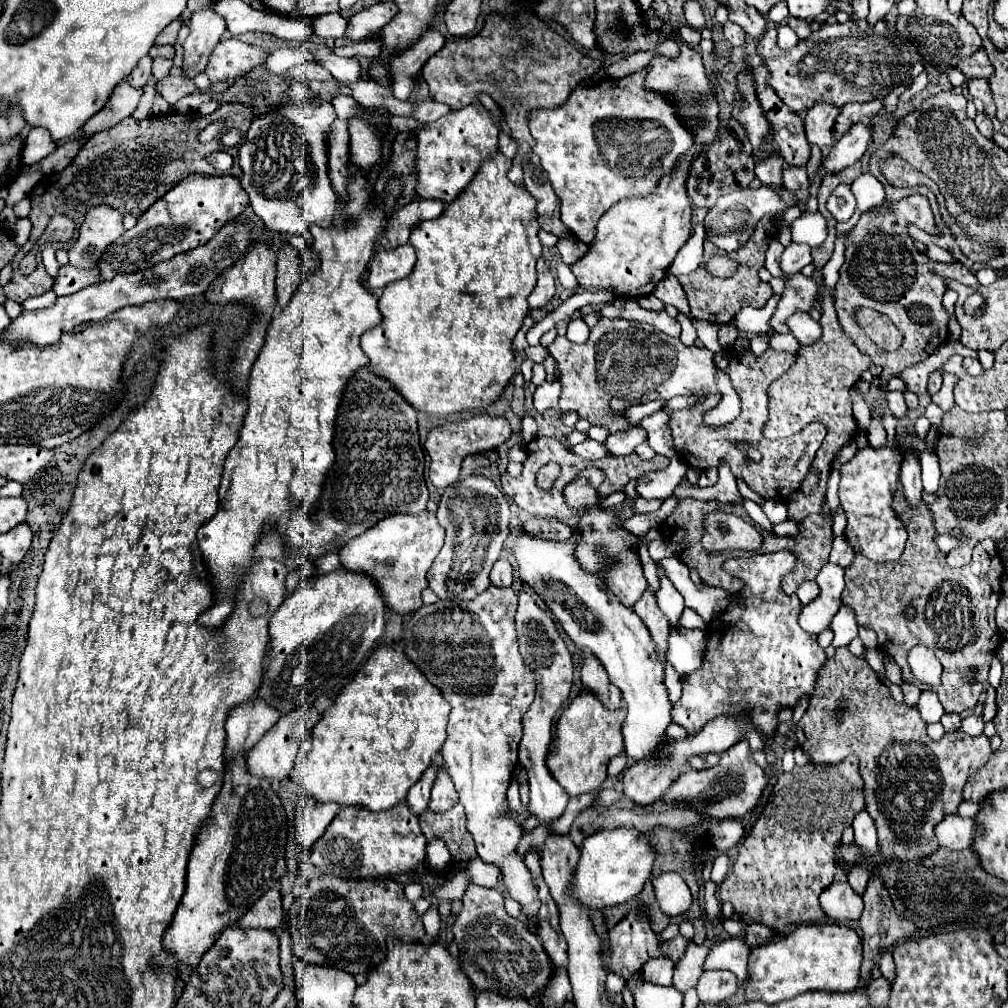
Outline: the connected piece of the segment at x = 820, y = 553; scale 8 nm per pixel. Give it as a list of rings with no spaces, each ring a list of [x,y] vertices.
[[[823,505],[825,517],[811,515],[801,523],[801,529],[809,529],[809,539],[807,533],[803,531],[797,539],[793,539],[795,555],[799,555],[799,563],[793,573],[787,573],[782,581],[782,589],[787,595],[793,595],[795,589],[807,580],[815,580],[821,568],[829,561],[829,551],[831,551],[831,515],[827,505]]]

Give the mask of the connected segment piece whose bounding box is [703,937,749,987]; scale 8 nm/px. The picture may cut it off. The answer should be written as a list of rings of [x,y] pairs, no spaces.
[[[729,937],[709,951],[703,969],[724,968],[733,971],[737,975],[739,987],[741,987],[745,981],[745,973],[747,973],[747,961],[749,961],[749,947],[745,945],[745,941],[741,941],[737,937]]]

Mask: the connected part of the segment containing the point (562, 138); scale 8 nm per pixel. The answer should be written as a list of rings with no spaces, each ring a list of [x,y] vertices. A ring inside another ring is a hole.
[[[641,69],[623,79],[599,81],[591,87],[577,87],[571,91],[571,99],[563,103],[563,107],[553,107],[547,111],[535,111],[529,119],[529,131],[537,141],[533,151],[539,155],[543,169],[549,173],[549,181],[555,187],[555,195],[561,199],[561,221],[573,231],[577,239],[589,245],[595,239],[595,225],[617,201],[625,197],[647,197],[655,191],[659,179],[667,175],[679,157],[687,153],[693,145],[691,129],[687,129],[679,113],[675,111],[669,95],[659,91],[649,91],[643,87],[647,69]],[[627,163],[641,163],[641,177],[635,177],[635,167],[629,171]]]

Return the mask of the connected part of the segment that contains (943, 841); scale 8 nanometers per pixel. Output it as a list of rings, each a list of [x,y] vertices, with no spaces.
[[[947,815],[947,819],[935,825],[935,835],[939,845],[949,849],[969,849],[973,837],[979,831],[981,829],[975,825],[973,819],[959,815]]]

